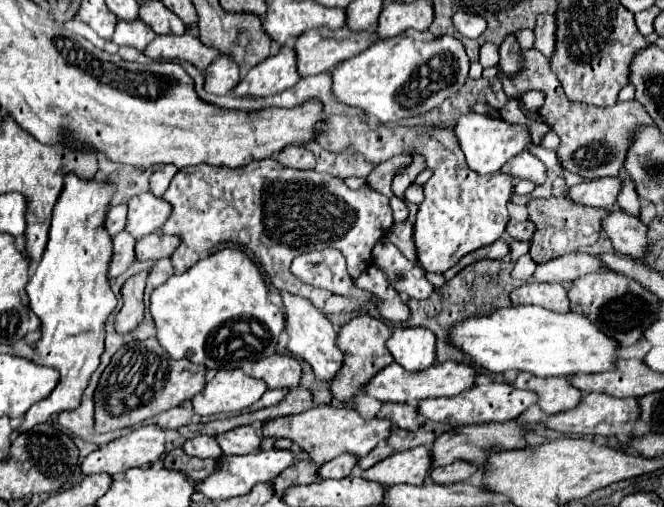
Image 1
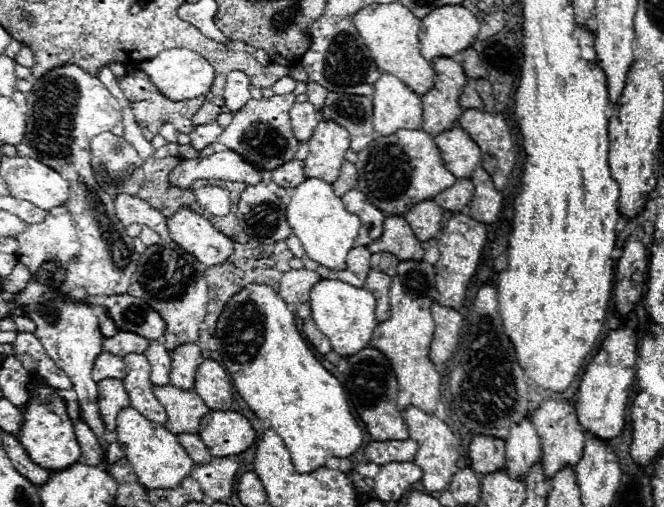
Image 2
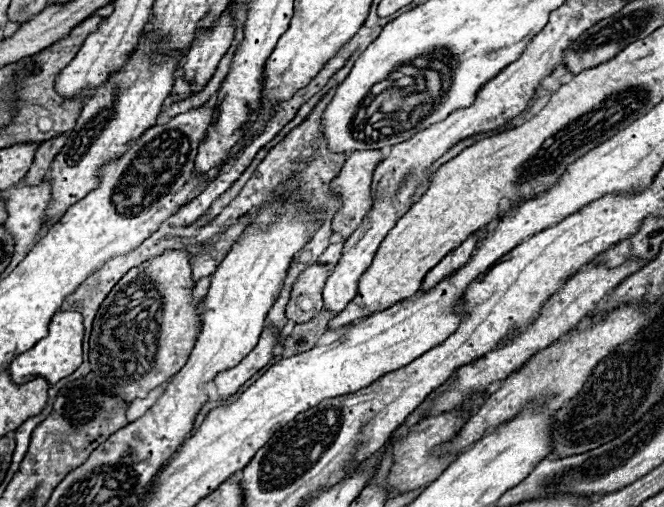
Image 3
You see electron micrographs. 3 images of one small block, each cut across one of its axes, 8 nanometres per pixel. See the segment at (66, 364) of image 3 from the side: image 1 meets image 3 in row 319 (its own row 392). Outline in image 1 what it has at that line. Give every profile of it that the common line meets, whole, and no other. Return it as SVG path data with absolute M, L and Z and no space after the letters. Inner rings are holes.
M74 172L64 174L64 188L52 212L48 246L26 286L30 308L42 322L42 338L36 344L38 354L32 360L42 366L56 368L60 372L60 382L48 398L36 402L36 406L28 410L20 430L30 430L34 424L46 422L50 414L60 410L76 408L92 372L100 364L100 354L104 352L106 318L116 308L116 296L112 294L108 282L112 236L104 226L114 194L116 186L110 178L98 182L96 178L76 178Z

